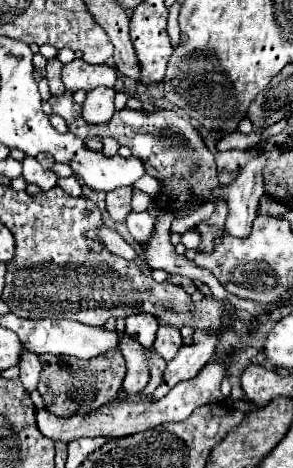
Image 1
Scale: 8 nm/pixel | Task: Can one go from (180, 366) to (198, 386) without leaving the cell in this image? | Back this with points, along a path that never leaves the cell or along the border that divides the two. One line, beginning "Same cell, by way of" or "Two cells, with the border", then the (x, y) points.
Two cells, with the border (153, 402), (161, 400), (175, 385), (178, 385), (181, 381), (192, 379), (201, 369), (203, 369), (205, 365), (207, 365), (207, 363), (212, 362)

